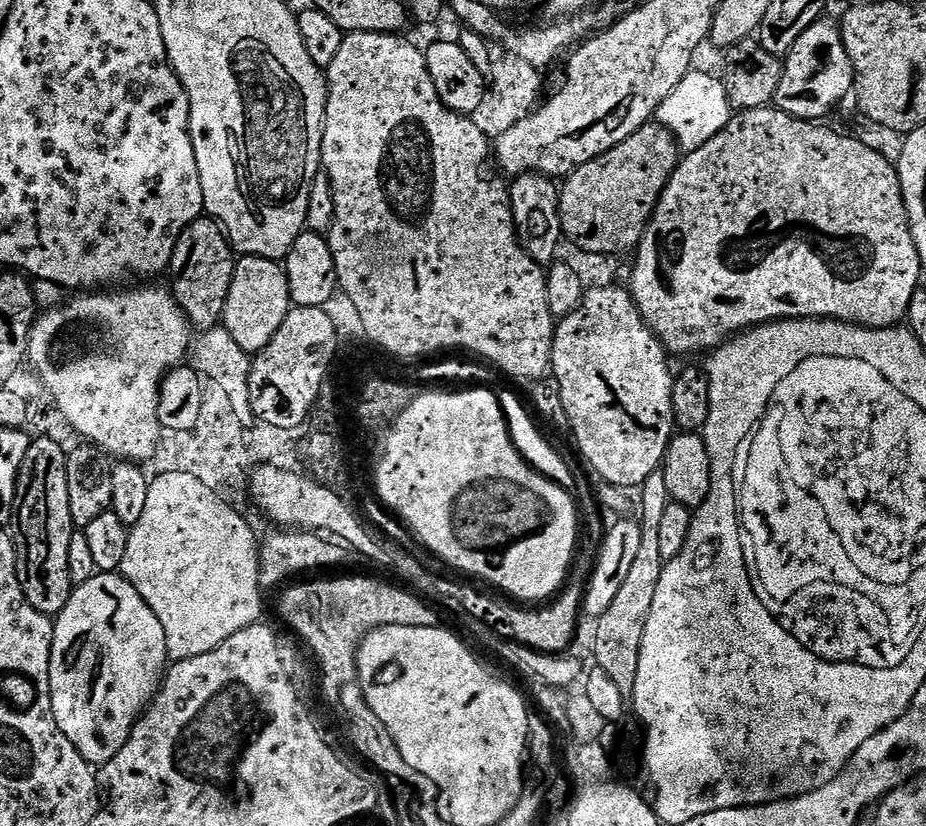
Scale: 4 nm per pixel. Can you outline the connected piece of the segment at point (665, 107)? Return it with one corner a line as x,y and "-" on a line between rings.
693,70
682,78
682,82
678,82
674,94
658,106
655,119
676,135
676,142
685,153
690,153
717,136
732,121
733,115
734,109
723,79
719,75
711,76
708,72

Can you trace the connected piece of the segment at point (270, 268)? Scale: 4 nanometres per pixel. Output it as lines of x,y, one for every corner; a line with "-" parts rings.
243,256
237,259
222,326
242,346
242,350
249,354
261,352
270,338
278,334
278,326
282,326
291,307
293,303
288,293
288,279
277,261
261,256

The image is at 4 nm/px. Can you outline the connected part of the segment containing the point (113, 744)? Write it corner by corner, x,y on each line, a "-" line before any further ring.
100,572
90,582
75,585
70,602
52,625
50,690
54,718
70,742
93,766
103,766
122,750
136,721
156,699
169,667
166,633
138,590
116,572

